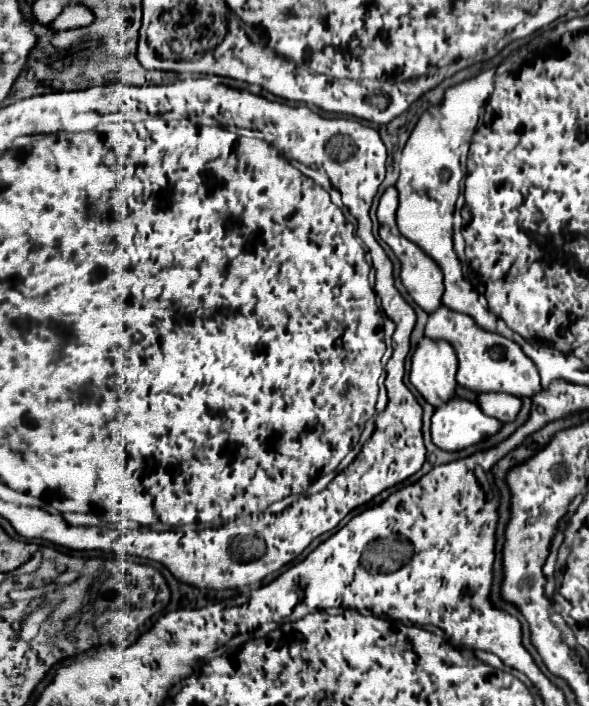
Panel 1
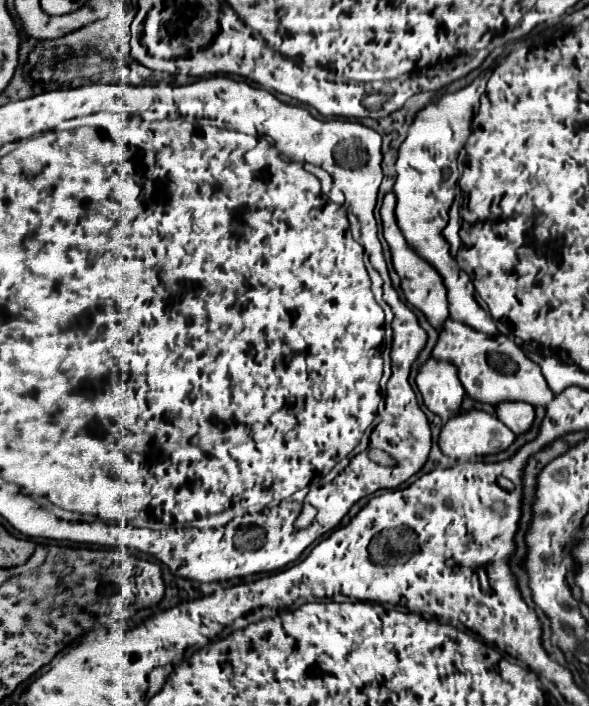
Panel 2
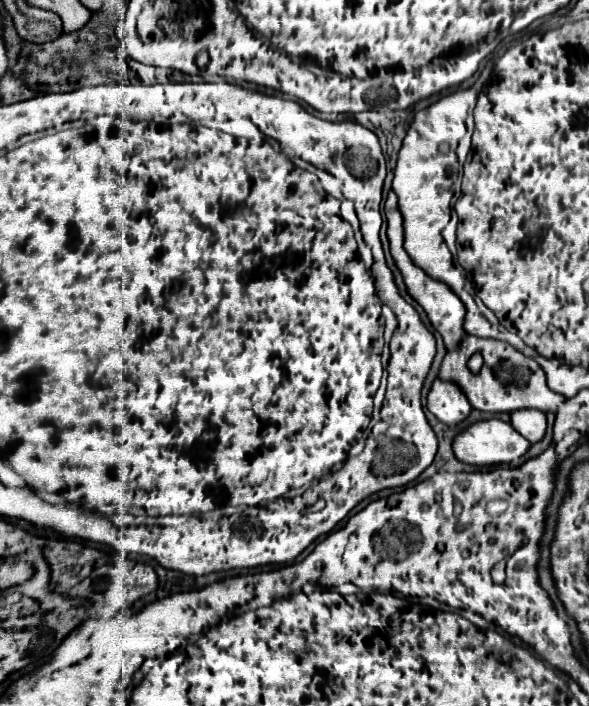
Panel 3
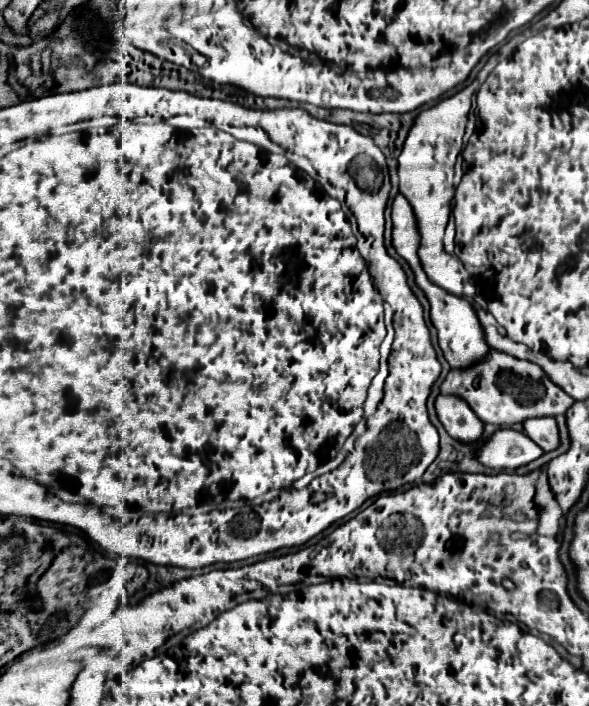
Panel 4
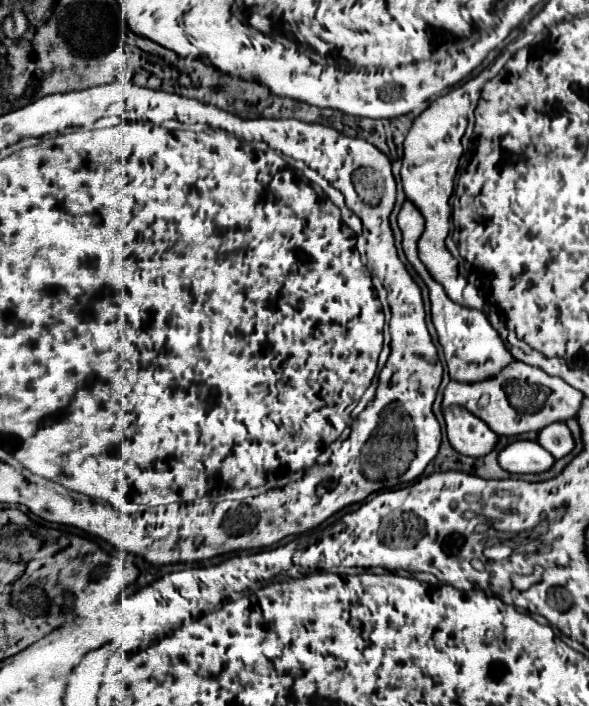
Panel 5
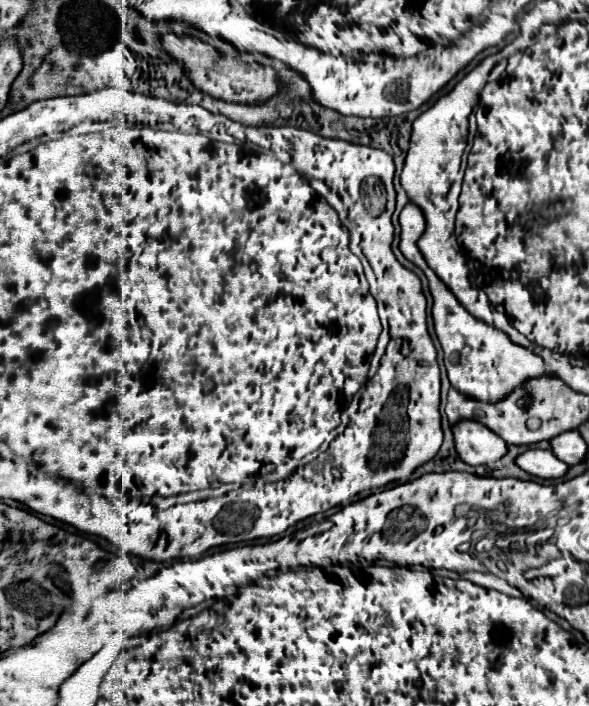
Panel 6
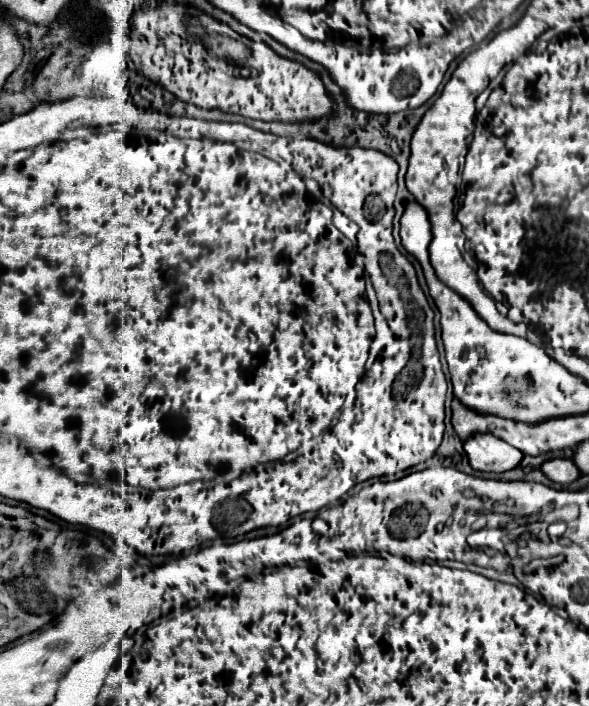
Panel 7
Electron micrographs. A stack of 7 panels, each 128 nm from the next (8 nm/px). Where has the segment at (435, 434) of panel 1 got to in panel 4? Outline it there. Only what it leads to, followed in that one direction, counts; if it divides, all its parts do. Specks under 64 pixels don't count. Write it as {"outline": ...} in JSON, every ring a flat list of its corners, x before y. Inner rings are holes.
{"outline":[[498,430,478,452,478,460,494,470,516,470,538,460,544,454,526,434,516,430]]}

